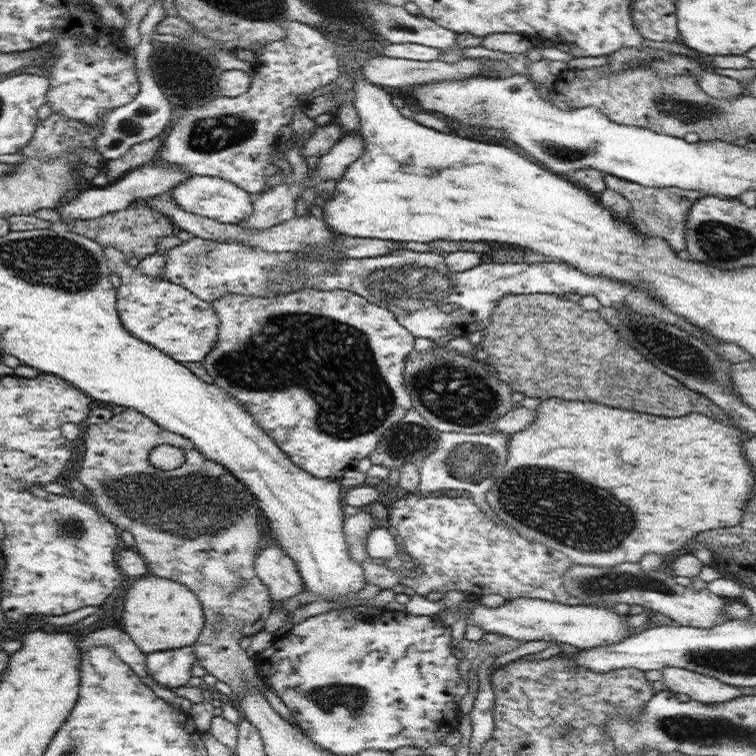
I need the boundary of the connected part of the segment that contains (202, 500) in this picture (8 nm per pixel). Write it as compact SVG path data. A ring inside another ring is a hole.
M127 408L123 412L113 415L110 420L100 424L91 424L83 434L84 444L86 451L84 454L84 465L82 470L80 470L80 482L86 486L88 493L90 493L90 502L98 510L102 510L106 514L106 519L108 519L114 526L116 526L119 531L128 530L135 539L135 544L137 551L145 558L148 568L154 576L160 576L160 578L166 578L179 582L187 586L189 590L192 590L196 597L199 599L201 606L204 610L204 628L200 636L194 642L193 647L196 650L196 658L198 658L198 664L203 666L206 669L208 674L212 674L214 678L218 678L222 682L225 682L232 689L232 694L236 696L239 700L244 694L244 686L246 682L250 682L252 688L256 688L260 694L264 694L266 689L265 682L263 681L262 675L260 674L258 667L256 666L256 661L250 659L246 655L246 649L240 646L240 640L244 636L253 636L257 632L263 630L265 626L265 620L268 618L268 615L273 611L272 598L270 597L269 589L266 587L264 582L260 580L257 572L254 568L254 559L256 559L256 553L260 550L260 524L258 524L258 516L262 515L262 510L257 506L255 497L247 490L247 487L244 487L238 479L232 476L231 473L228 473L224 468L206 468L206 459L204 456L200 455L200 452L196 450L196 446L192 444L191 440L185 438L185 436L178 435L174 432L162 428L150 420L148 416L144 416L142 412L134 410L134 408ZM158 444L171 444L172 446L177 446L182 449L184 453L185 461L184 465L176 468L175 470L161 470L160 468L152 466L150 461L148 461L148 454L158 446Z

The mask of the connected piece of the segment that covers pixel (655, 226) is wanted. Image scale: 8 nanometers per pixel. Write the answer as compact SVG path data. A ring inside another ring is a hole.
M604 174L606 188L618 192L630 202L632 210L626 219L634 224L634 228L642 234L658 236L664 238L668 246L672 246L674 252L687 255L686 248L686 220L692 204L702 198L702 191L688 190L680 187L645 187L644 185L633 183L631 180L624 180L618 176Z

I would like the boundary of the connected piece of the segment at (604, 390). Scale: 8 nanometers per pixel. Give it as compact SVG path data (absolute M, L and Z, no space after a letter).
M506 294L490 316L490 324L483 329L480 347L488 352L486 362L496 371L498 379L510 386L511 392L542 400L554 397L573 401L600 402L614 408L628 408L660 416L686 416L690 412L702 412L724 424L734 422L729 414L718 408L708 397L690 390L679 380L666 374L631 344L598 311L586 311L577 302L557 294Z

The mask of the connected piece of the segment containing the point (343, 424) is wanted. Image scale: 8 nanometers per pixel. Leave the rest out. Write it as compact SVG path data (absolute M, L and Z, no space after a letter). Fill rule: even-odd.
M314 287L266 297L240 295L232 292L220 296L214 302L214 310L220 319L218 342L210 350L210 354L202 360L202 365L208 374L215 378L217 385L234 395L252 413L252 418L256 419L262 429L272 436L272 439L280 445L280 449L286 453L293 464L316 478L340 480L343 473L354 470L360 459L368 457L376 449L382 433L398 423L412 407L412 398L402 386L402 376L404 376L406 356L414 351L414 335L396 320L395 314L391 310L374 304L355 292L339 289L323 291Z

